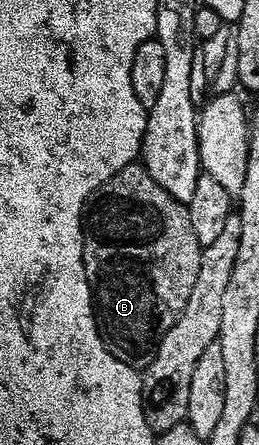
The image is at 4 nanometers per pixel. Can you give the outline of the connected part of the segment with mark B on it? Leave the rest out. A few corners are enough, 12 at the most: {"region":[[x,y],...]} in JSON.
{"region":[[136,163],[87,202],[99,334],[155,362],[204,248]]}

